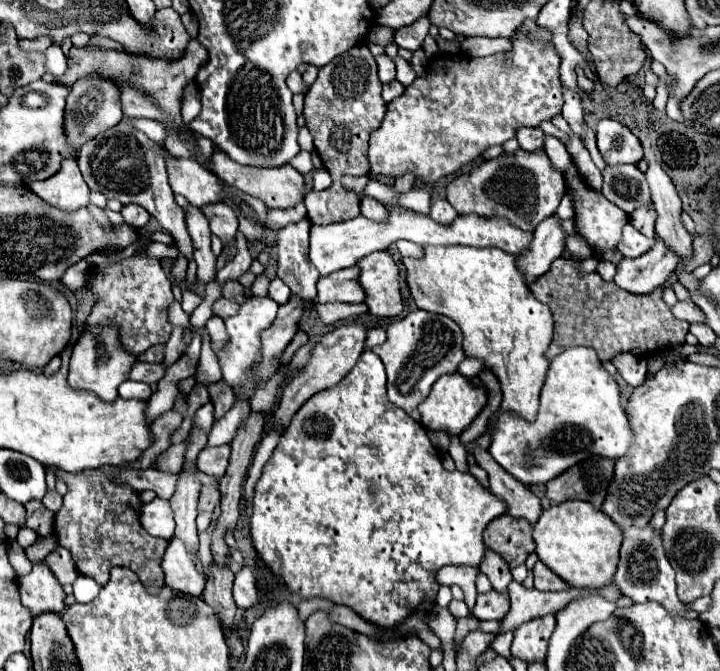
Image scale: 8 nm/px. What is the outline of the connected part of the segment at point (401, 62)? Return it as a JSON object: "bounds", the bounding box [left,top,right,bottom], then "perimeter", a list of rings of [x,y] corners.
{"bounds":[395,55,416,87],"perimeter":[[[398,55],[395,61],[396,79],[405,87],[412,84],[416,78],[416,74],[408,61]]]}

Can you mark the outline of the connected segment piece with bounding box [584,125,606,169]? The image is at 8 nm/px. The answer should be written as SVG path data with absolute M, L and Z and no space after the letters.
M586 125L586 129L584 129L584 145L586 145L586 149L590 151L590 155L592 155L592 161L596 163L596 167L598 169L604 169L604 159L600 157L600 151L598 151L598 147L596 147L596 133L594 133L594 129L590 129L588 125Z

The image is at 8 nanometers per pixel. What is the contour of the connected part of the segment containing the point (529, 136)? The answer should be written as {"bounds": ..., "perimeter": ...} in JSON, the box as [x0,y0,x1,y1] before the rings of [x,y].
{"bounds":[516,127,544,151],"perimeter":[[[520,127],[516,131],[516,139],[520,143],[522,149],[526,151],[536,151],[536,149],[542,149],[542,141],[544,141],[544,133],[538,129],[538,127]]]}

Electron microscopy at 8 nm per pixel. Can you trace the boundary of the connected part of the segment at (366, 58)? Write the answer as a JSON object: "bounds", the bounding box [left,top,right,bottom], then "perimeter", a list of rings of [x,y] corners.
{"bounds":[304,45,386,183],"perimeter":[[[356,45],[324,65],[318,75],[328,79],[314,81],[312,113],[304,113],[316,151],[336,183],[340,183],[340,177],[346,173],[366,175],[370,171],[368,135],[380,127],[386,113],[386,103],[380,95],[382,85],[376,73],[376,61],[366,45]]]}

